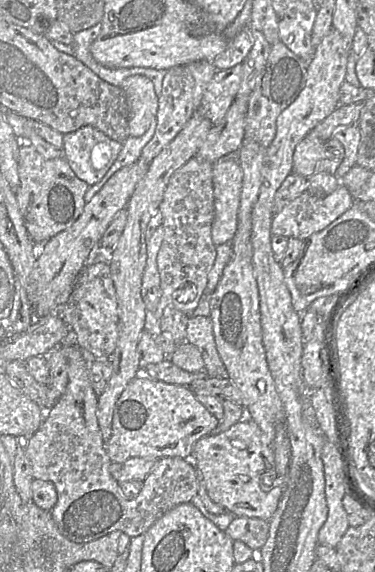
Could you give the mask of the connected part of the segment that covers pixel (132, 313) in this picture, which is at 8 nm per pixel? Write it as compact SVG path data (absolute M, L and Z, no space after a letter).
M195 113L177 136L150 162L144 177L138 182L126 207L126 224L117 244L110 251L110 269L114 282L118 309L119 331L115 350L110 356L112 373L103 392L98 396L96 416L103 440L106 442L112 429L114 407L129 382L138 375L139 363L136 351L140 335L145 328L146 311L141 292L142 277L147 262L146 228L150 219L158 212L164 191L173 174L194 158L213 123Z

